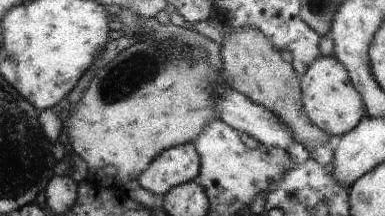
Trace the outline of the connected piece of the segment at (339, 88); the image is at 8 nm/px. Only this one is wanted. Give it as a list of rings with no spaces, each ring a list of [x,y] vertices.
[[[320,55],[301,76],[303,106],[310,121],[334,140],[352,131],[366,114],[365,105],[352,85],[348,70],[332,56]]]

